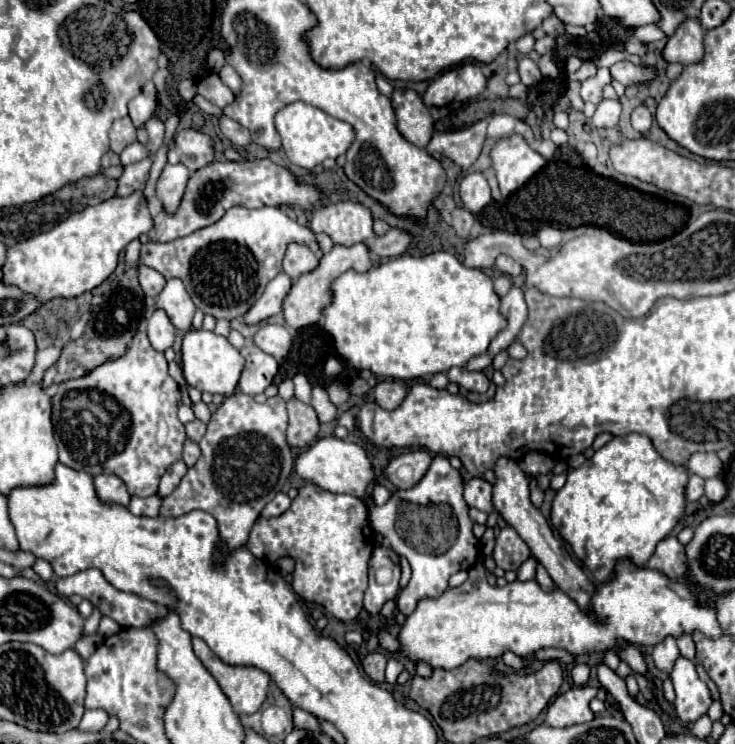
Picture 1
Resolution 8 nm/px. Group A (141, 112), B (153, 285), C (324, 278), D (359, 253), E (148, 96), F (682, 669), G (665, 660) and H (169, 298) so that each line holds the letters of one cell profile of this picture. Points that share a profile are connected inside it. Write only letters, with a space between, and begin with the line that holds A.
A E
B
C D
F
G
H

